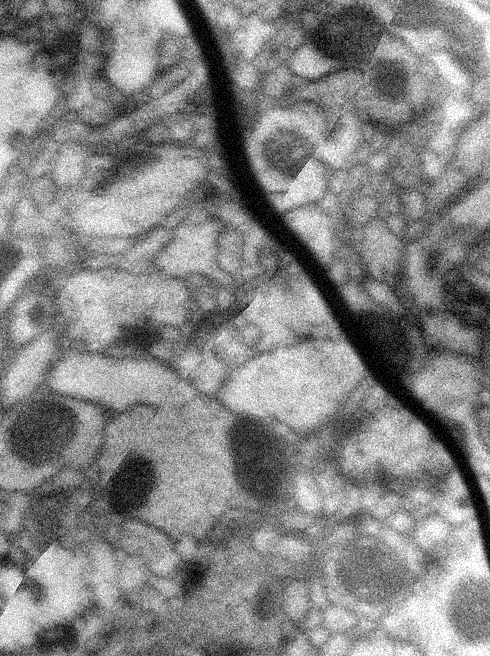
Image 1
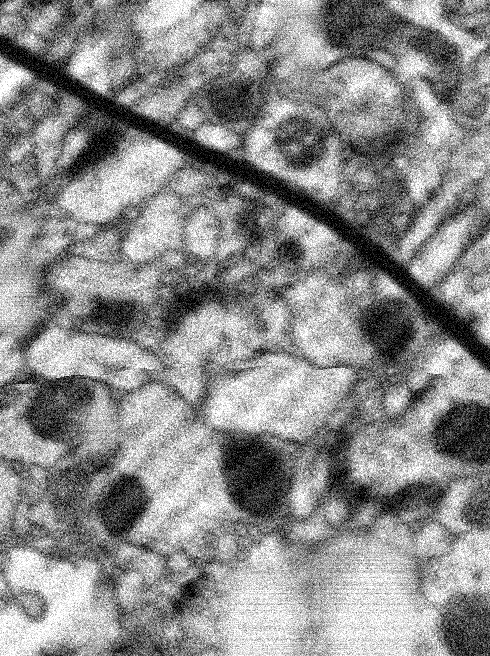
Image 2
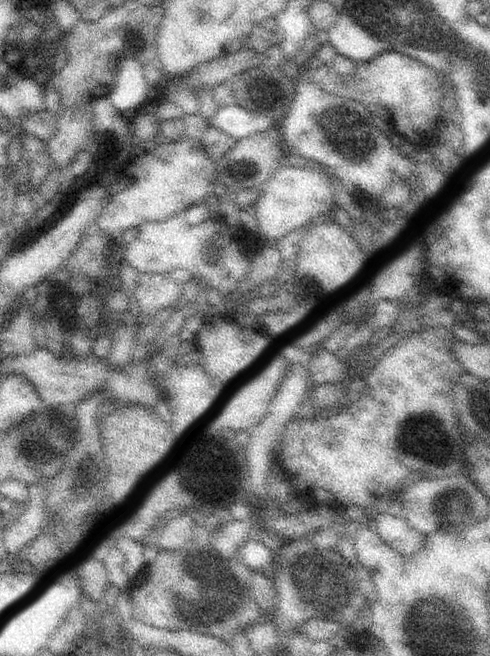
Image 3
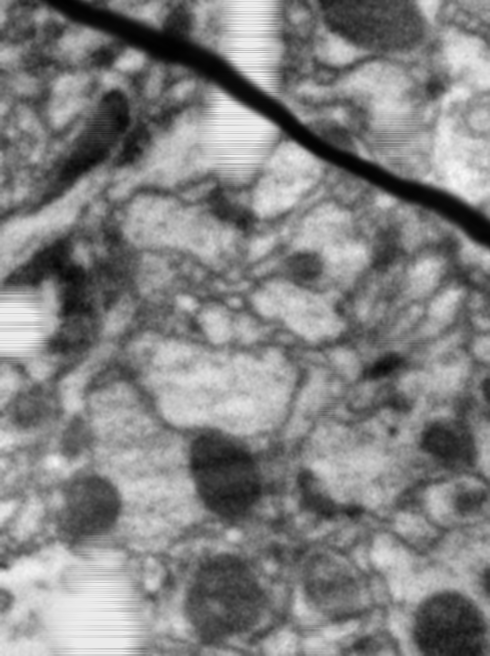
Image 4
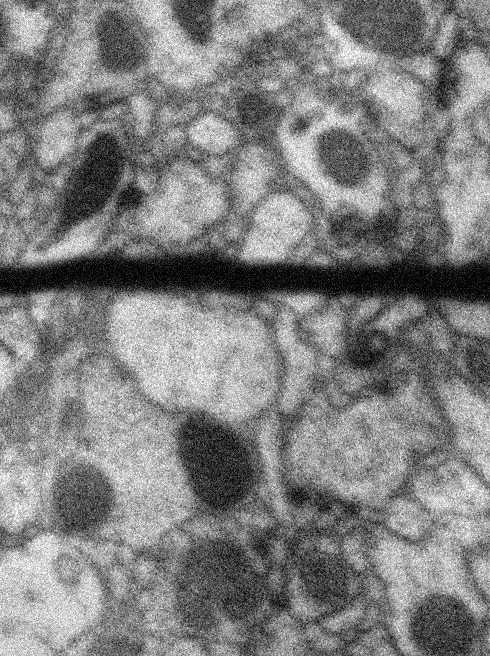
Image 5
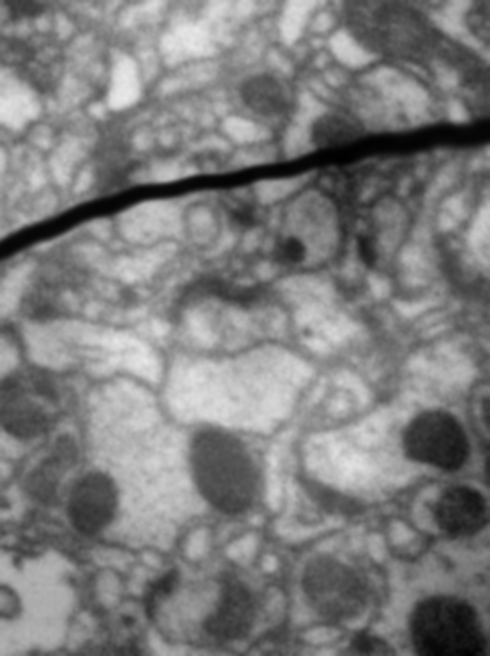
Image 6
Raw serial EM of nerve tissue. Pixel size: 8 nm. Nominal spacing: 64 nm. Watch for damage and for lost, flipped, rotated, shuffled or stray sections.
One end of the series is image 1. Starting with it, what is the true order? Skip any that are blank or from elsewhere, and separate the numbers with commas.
1, 2, 6, 3, 4, 5

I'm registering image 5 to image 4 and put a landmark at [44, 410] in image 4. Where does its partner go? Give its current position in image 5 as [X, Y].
[39, 394]

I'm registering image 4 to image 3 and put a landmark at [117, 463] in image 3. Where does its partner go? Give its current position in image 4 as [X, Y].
[104, 437]

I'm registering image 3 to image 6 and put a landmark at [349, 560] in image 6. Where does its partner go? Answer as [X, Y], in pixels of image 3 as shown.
[341, 557]

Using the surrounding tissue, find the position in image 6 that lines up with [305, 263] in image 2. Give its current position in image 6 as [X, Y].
[306, 257]

